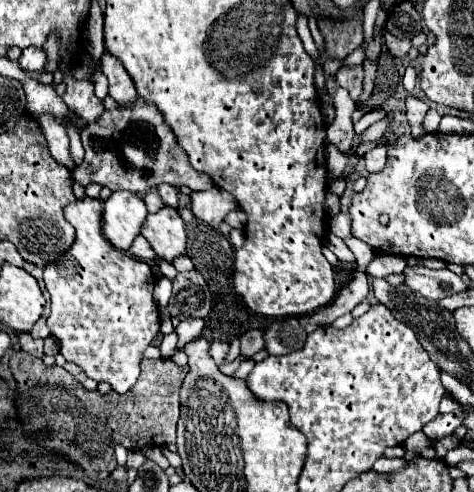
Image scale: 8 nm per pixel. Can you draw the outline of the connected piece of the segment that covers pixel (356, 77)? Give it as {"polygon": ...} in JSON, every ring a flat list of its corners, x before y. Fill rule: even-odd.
{"polygon":[[354,66,354,68,340,68,338,72,336,72,336,82,342,86,342,88,346,88,348,92,350,92,350,98,352,100,360,100,360,96,362,96,362,66]]}

